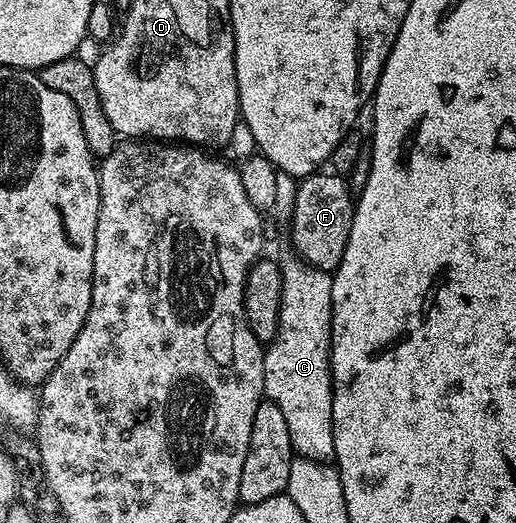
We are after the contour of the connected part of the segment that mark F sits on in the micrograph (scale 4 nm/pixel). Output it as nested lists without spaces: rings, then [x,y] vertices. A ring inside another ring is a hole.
[[[315,171],[298,181],[292,215],[288,218],[293,252],[312,267],[333,271],[348,247],[356,197],[350,193],[347,178],[333,171]]]

